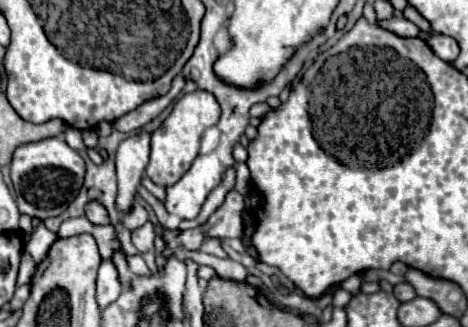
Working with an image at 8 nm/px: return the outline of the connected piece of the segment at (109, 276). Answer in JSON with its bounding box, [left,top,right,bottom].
[97,259,121,311]

